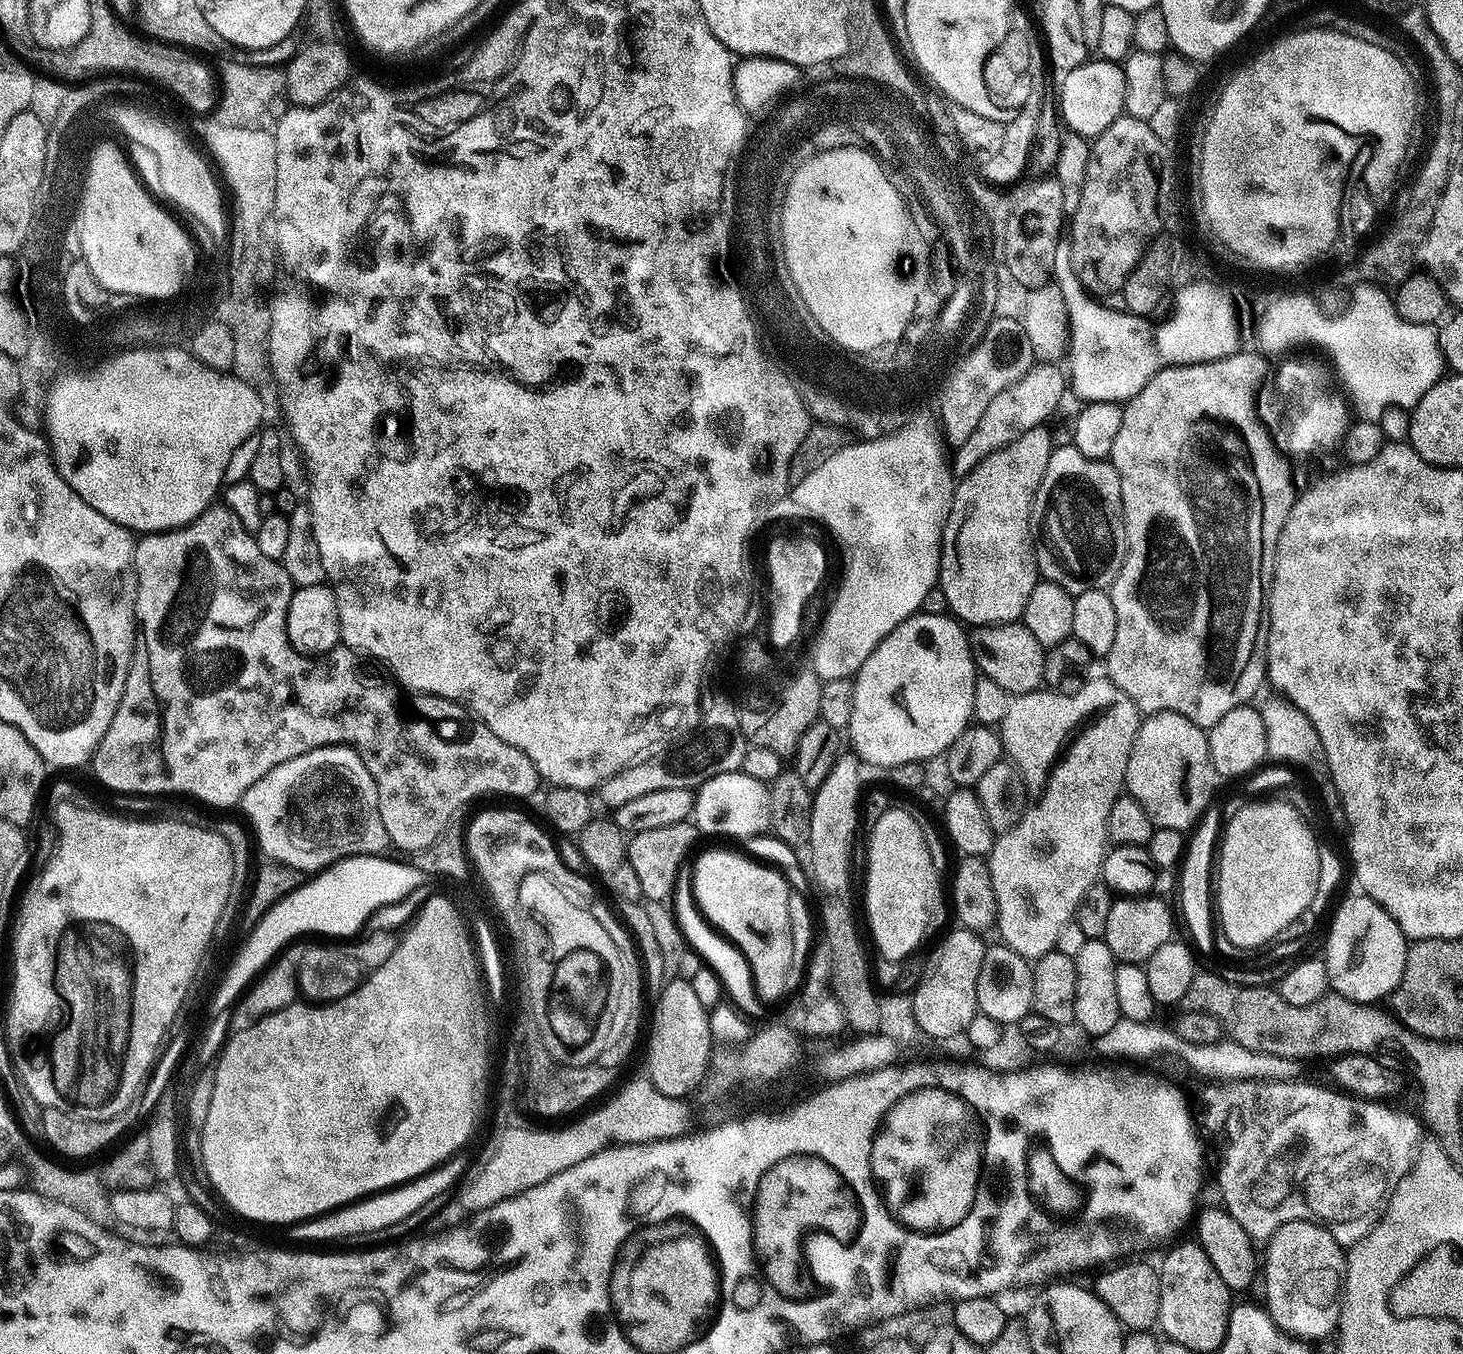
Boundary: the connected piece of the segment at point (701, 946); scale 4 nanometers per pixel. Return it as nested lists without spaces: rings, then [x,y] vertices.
[[[682,874],[676,880],[676,891],[674,893],[674,913],[677,923],[680,925],[680,933],[687,940],[689,949],[700,955],[703,963],[718,974],[722,982],[727,999],[745,1017],[760,1016],[766,1008],[765,1001],[760,999],[756,993],[756,983],[752,977],[750,966],[746,962],[744,955],[739,952],[731,940],[725,938],[717,929],[708,923],[708,919],[696,904],[696,895],[692,893],[692,877],[688,874]]]

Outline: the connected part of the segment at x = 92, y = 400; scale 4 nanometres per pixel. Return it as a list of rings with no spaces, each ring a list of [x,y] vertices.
[[[142,354],[139,361],[127,360],[118,363],[109,361],[96,370],[96,376],[93,376],[90,370],[83,373],[85,376],[75,376],[78,374],[65,376],[50,394],[52,405],[47,405],[46,408],[46,432],[50,437],[50,451],[52,459],[56,462],[56,469],[80,497],[90,502],[94,510],[98,510],[98,514],[106,514],[106,518],[118,522],[118,526],[127,528],[133,534],[171,532],[174,528],[181,528],[194,522],[194,518],[198,518],[206,509],[211,508],[217,497],[221,495],[226,466],[229,465],[231,454],[246,438],[257,435],[264,418],[262,402],[258,394],[239,376],[232,376],[228,372],[206,370],[202,365],[190,362],[187,357],[178,354]]]

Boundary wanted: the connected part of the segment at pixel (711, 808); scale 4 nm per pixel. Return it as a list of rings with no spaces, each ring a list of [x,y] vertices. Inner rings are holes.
[[[742,770],[718,774],[704,781],[694,792],[691,819],[701,833],[709,832],[712,836],[756,836],[759,832],[767,833],[771,829],[769,785],[758,778],[750,778]]]

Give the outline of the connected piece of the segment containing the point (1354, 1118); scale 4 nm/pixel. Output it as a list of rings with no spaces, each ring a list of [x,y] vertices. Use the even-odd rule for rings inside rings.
[[[1225,1080],[1223,1082],[1208,1082],[1200,1092],[1200,1122],[1199,1127],[1213,1132],[1220,1139],[1220,1169],[1216,1172],[1216,1180],[1220,1183],[1220,1196],[1226,1211],[1237,1220],[1253,1242],[1267,1242],[1283,1223],[1295,1220],[1309,1220],[1320,1224],[1333,1235],[1340,1245],[1351,1246],[1356,1244],[1384,1216],[1388,1210],[1388,1203],[1392,1192],[1400,1184],[1400,1179],[1412,1169],[1416,1157],[1422,1147],[1420,1128],[1422,1124],[1408,1112],[1395,1112],[1384,1102],[1362,1100],[1351,1094],[1345,1094],[1331,1087],[1322,1088],[1318,1084],[1296,1084],[1292,1080]]]

